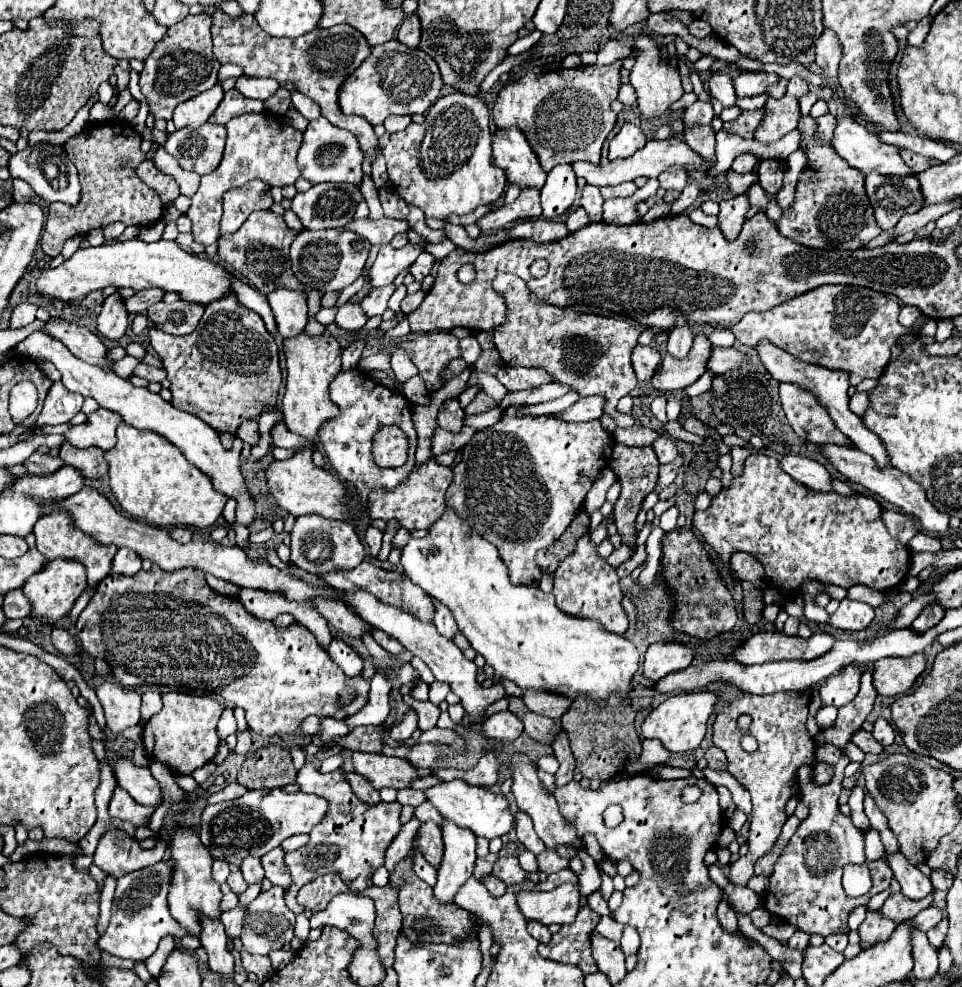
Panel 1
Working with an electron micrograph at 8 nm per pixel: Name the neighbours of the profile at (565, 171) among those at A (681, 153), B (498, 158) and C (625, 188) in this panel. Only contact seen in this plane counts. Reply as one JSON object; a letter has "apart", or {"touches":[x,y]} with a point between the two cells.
{"A":{"touches":[573,170]},"B":{"touches":[545,180]},"C":"apart"}

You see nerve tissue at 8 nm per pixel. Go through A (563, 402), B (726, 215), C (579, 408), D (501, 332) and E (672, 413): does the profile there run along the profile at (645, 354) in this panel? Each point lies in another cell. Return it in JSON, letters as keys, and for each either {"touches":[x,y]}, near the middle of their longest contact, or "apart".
{"A":"apart","B":"apart","C":"apart","D":{"touches":[631,362]},"E":"apart"}

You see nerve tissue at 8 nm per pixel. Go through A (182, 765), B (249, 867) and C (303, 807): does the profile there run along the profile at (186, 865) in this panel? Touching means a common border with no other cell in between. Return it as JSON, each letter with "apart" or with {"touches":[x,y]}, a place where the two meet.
{"A":"apart","B":"apart","C":{"touches":[205,846]}}

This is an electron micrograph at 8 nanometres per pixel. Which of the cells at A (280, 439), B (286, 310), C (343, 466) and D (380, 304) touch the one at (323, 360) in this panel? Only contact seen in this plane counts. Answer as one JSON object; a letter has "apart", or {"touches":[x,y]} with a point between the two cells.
{"A":{"touches":[294,433]},"B":{"touches":[294,335]},"C":{"touches":[333,401]},"D":"apart"}

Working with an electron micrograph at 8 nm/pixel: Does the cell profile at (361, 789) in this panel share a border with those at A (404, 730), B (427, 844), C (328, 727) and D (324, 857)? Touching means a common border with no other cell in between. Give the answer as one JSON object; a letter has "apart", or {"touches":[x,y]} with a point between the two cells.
{"A":"apart","B":"apart","C":"apart","D":{"touches":[356,795]}}

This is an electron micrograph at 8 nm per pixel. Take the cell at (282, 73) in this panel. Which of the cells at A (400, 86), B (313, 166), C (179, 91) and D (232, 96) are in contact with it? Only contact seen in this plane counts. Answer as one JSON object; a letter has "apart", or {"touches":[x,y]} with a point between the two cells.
{"A":{"touches":[341,86]},"B":{"touches":[348,130]},"C":{"touches":[212,40]},"D":"apart"}

